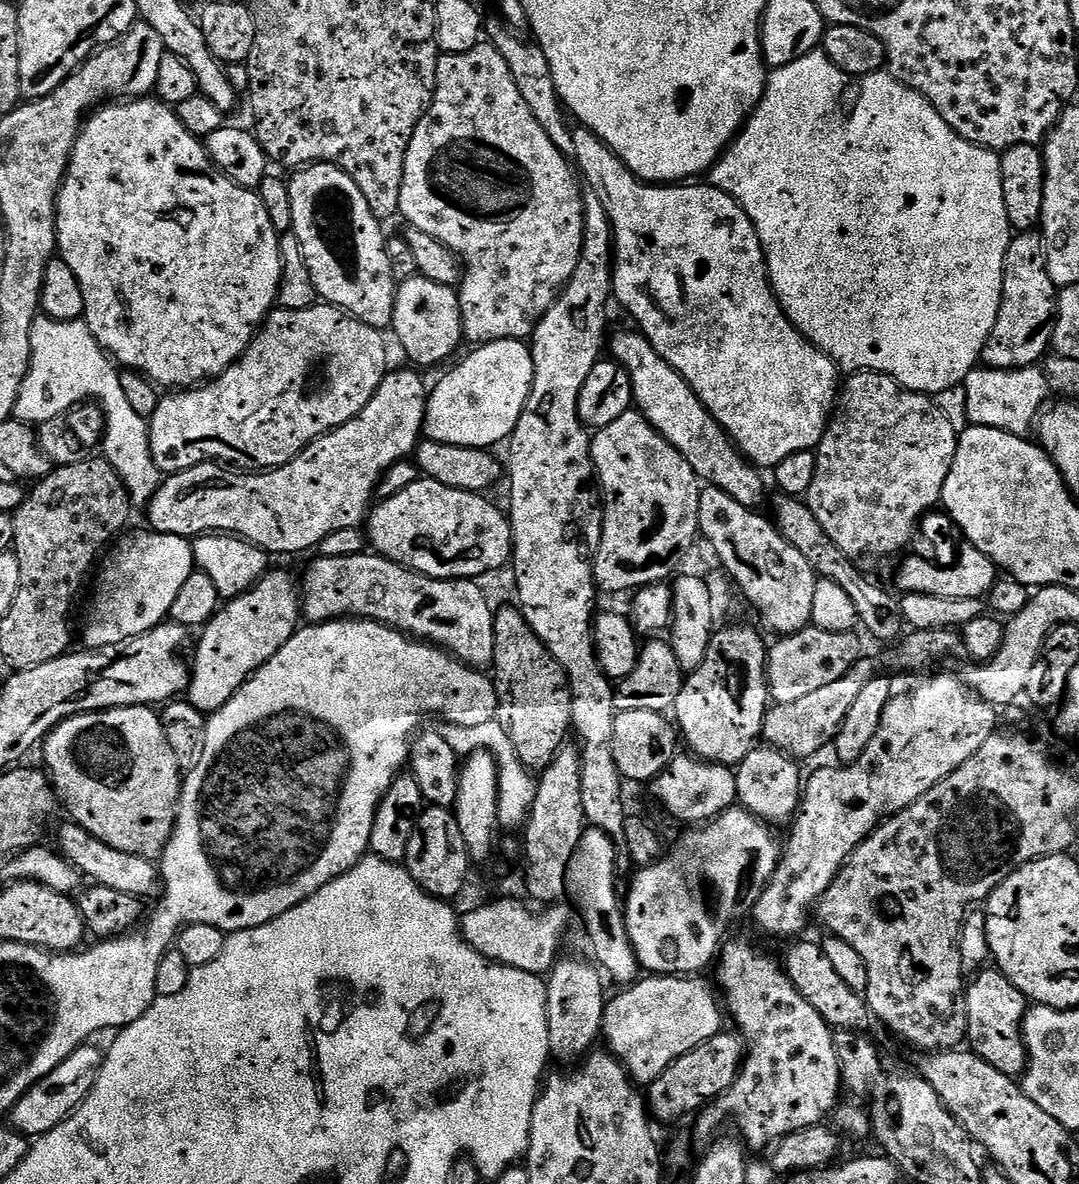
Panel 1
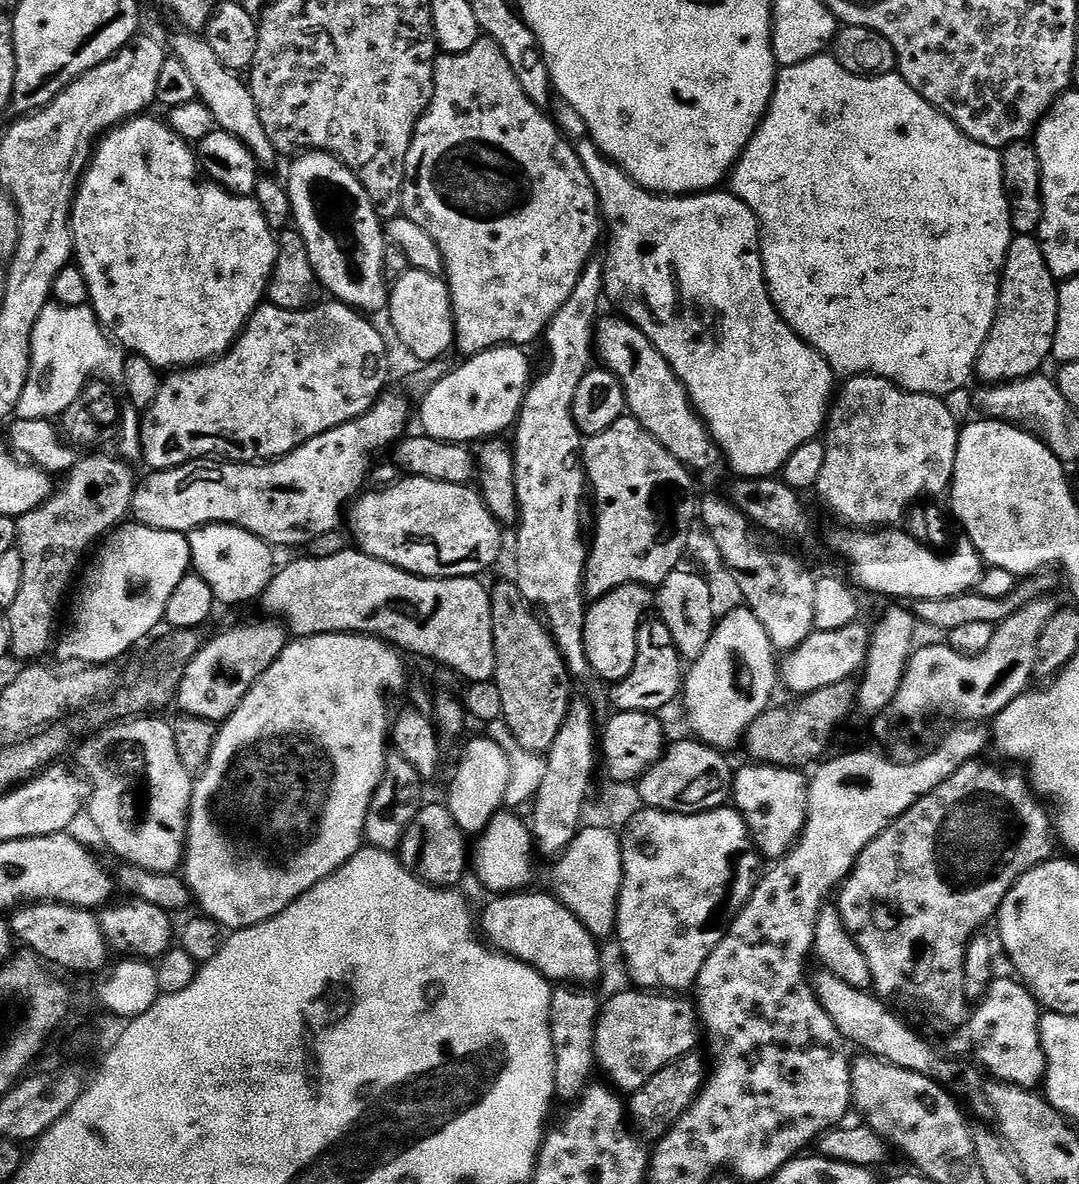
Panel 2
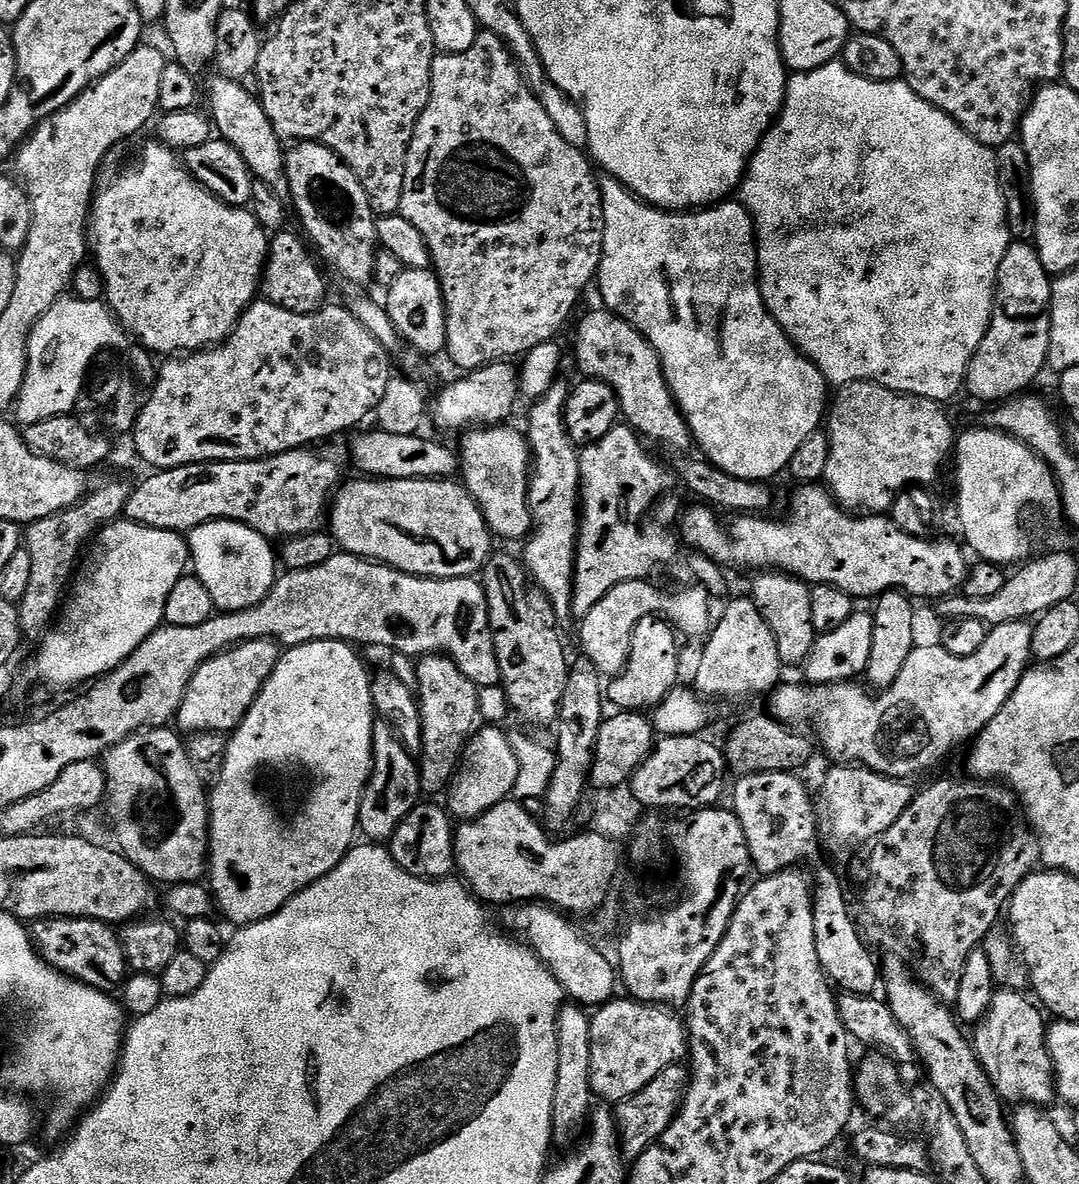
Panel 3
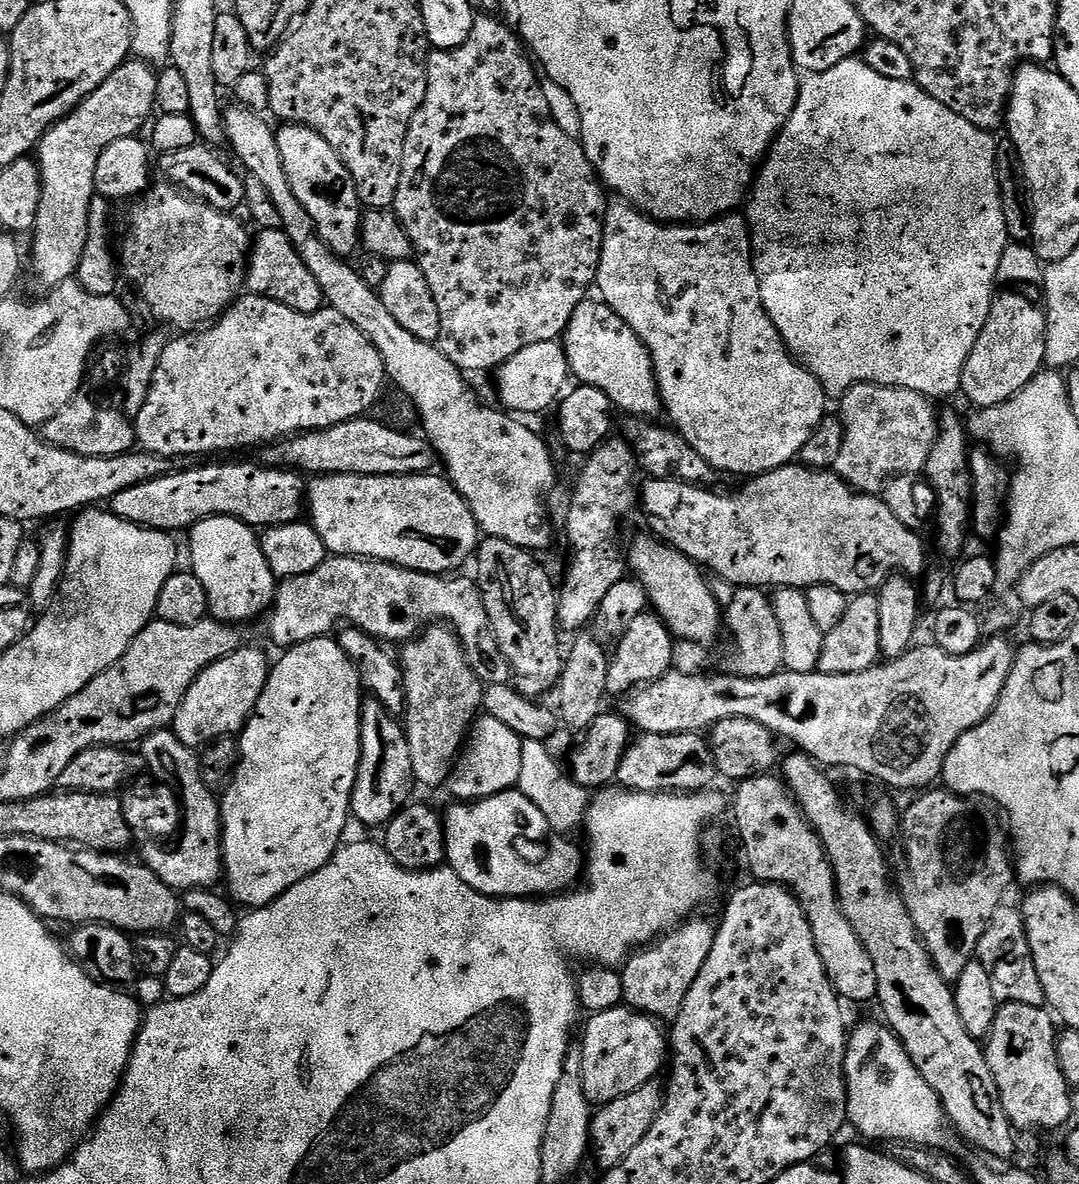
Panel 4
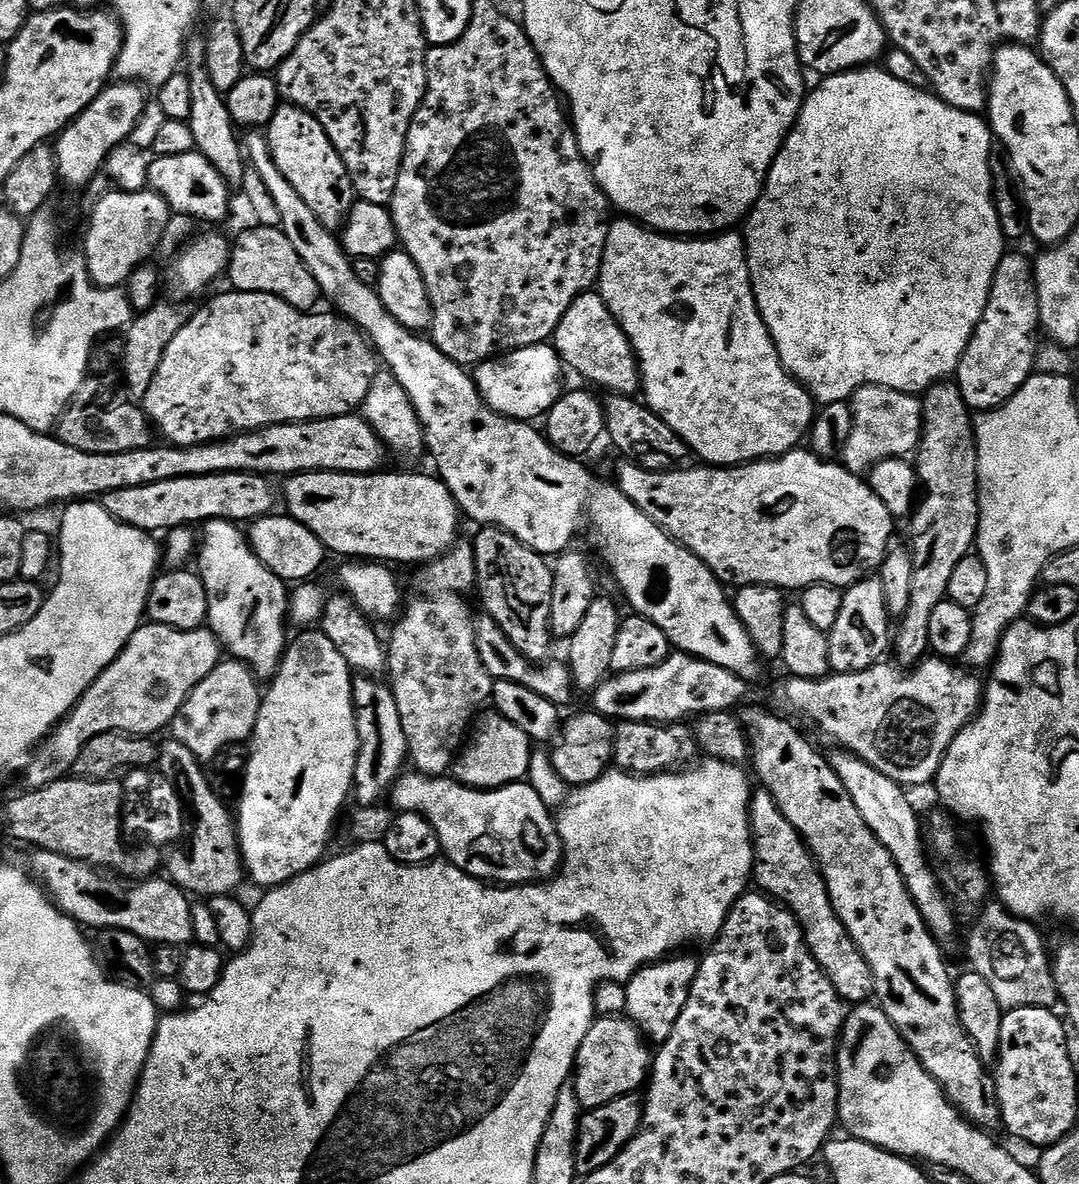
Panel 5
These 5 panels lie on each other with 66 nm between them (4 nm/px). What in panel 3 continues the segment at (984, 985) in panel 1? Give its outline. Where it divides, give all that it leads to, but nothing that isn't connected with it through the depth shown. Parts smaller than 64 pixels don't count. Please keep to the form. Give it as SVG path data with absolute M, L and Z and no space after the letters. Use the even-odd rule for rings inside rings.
M1001 987L996 991L990 1010L975 1025L974 1047L984 1073L996 1087L1001 1101L1009 1105L1012 1103L1012 1106L1048 1106L1051 1100L1057 1099L1056 1072L1048 1053L1048 1024L1041 1005L1035 999L1027 1000L1024 996L1023 991L1010 988Z

